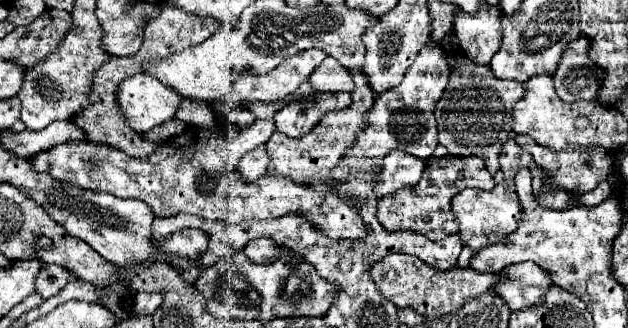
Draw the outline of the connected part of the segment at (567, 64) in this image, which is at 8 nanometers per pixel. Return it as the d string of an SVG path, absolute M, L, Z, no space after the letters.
M584 36L568 42L554 72L554 88L560 100L596 100L602 84L602 70L588 58L588 40Z

